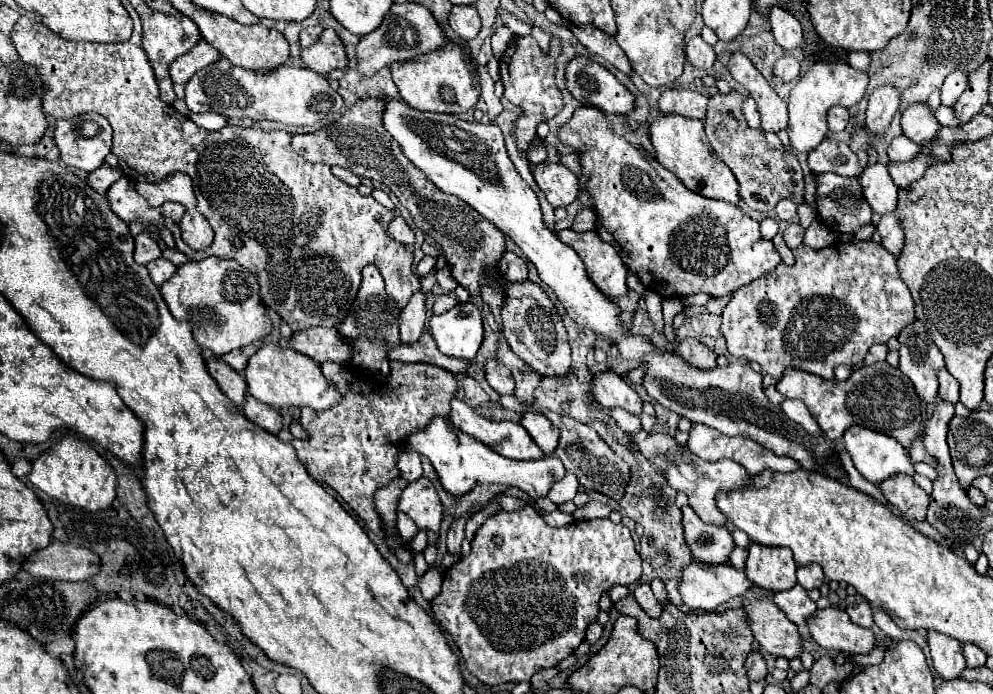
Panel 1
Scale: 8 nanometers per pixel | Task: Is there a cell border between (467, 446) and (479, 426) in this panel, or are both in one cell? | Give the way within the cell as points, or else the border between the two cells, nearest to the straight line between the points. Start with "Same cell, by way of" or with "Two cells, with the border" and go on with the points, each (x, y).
Two cells, with the border (450, 422), (454, 424), (454, 427), (467, 433), (467, 435), (471, 435), (471, 437), (475, 437), (496, 453)

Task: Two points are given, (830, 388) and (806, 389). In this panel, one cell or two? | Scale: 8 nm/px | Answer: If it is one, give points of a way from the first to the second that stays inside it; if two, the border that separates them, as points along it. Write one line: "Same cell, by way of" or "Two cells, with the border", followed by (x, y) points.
Same cell, by way of (818, 390)

